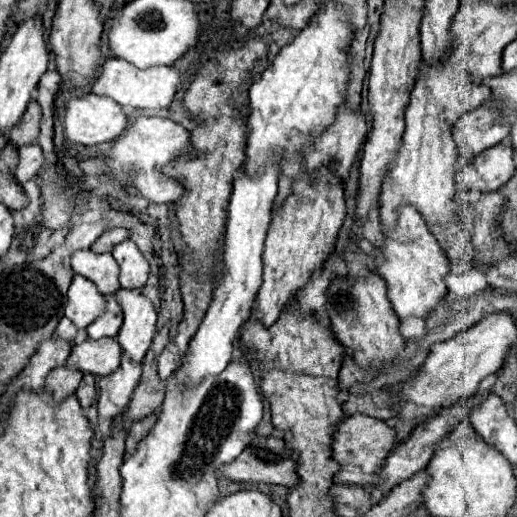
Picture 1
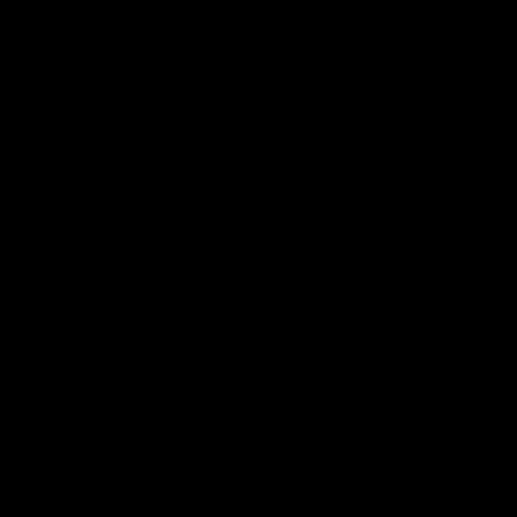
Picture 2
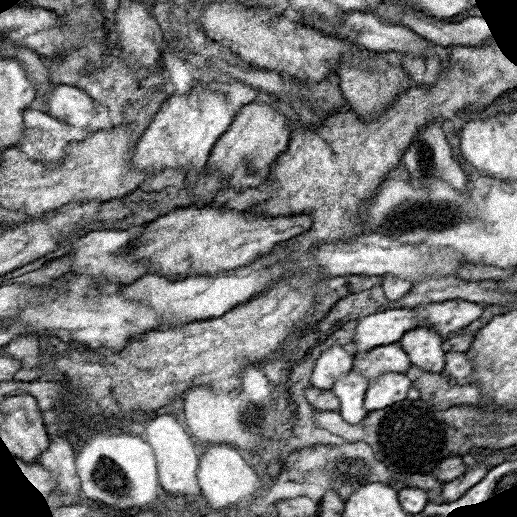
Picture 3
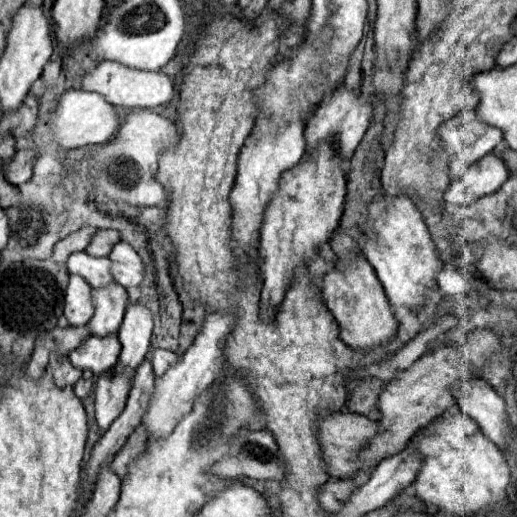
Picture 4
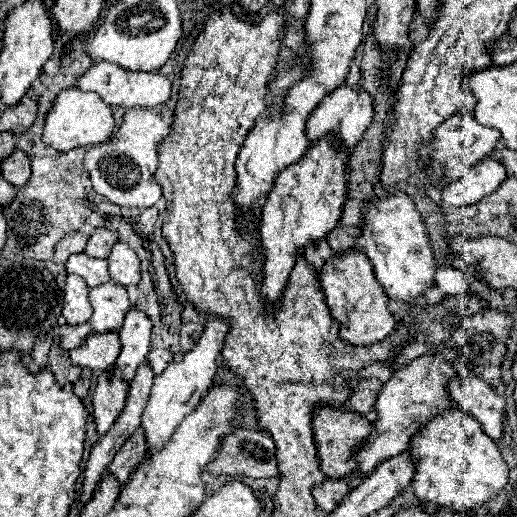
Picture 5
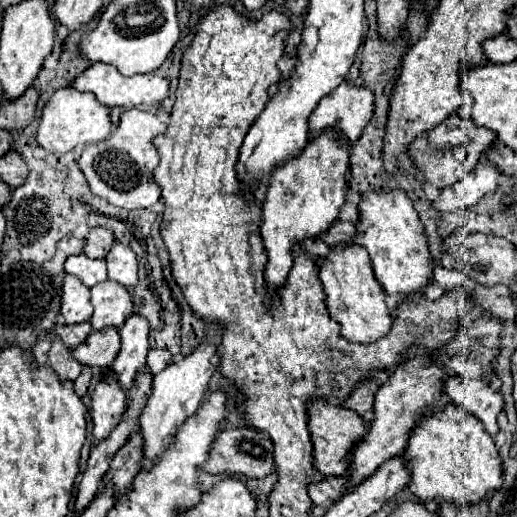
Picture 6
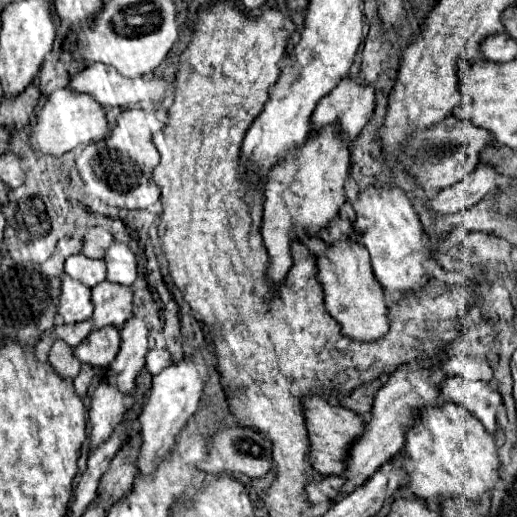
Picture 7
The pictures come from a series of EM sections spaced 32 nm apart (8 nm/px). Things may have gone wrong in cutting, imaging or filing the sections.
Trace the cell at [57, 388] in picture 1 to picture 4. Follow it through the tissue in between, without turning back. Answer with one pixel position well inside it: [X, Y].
[64, 374]

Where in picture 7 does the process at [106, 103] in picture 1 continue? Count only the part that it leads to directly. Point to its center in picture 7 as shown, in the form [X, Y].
[69, 119]

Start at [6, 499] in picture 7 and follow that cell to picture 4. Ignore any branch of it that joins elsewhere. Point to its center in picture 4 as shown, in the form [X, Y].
[25, 487]

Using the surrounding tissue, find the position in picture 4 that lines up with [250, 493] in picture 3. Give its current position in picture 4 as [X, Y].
[61, 132]

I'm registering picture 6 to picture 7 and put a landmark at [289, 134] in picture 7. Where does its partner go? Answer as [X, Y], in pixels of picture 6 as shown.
[289, 134]

